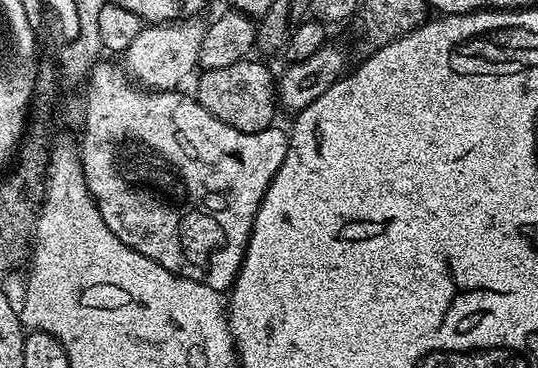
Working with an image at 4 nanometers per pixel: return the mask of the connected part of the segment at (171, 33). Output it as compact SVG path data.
M202 18L171 20L169 24L146 24L124 53L125 71L146 90L168 92L181 89L181 84L190 75L193 77L199 67L198 55L206 27L207 21Z

